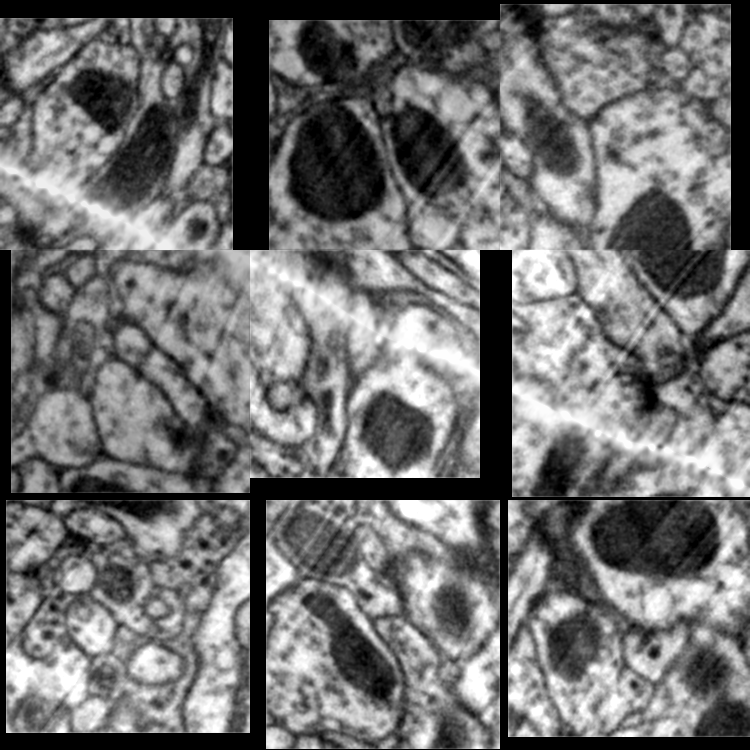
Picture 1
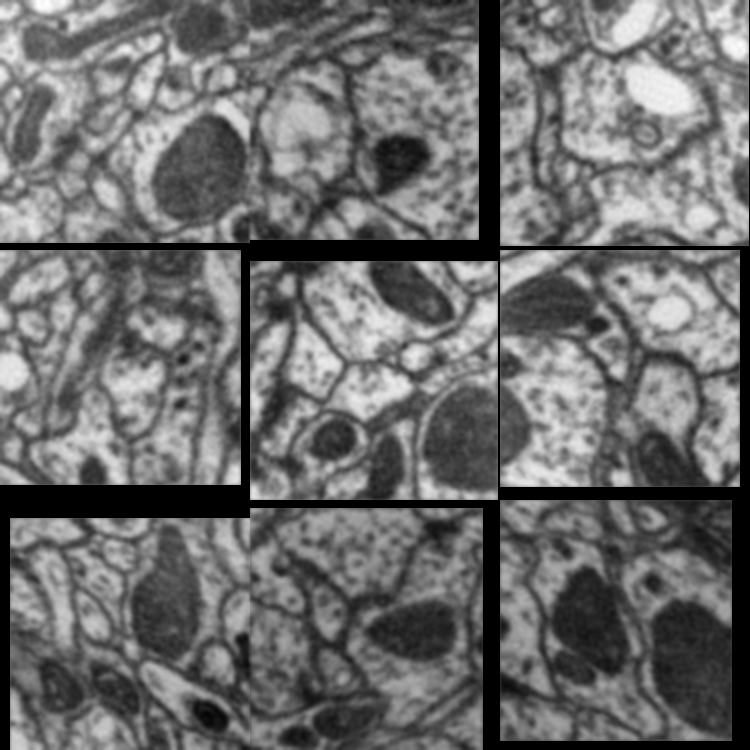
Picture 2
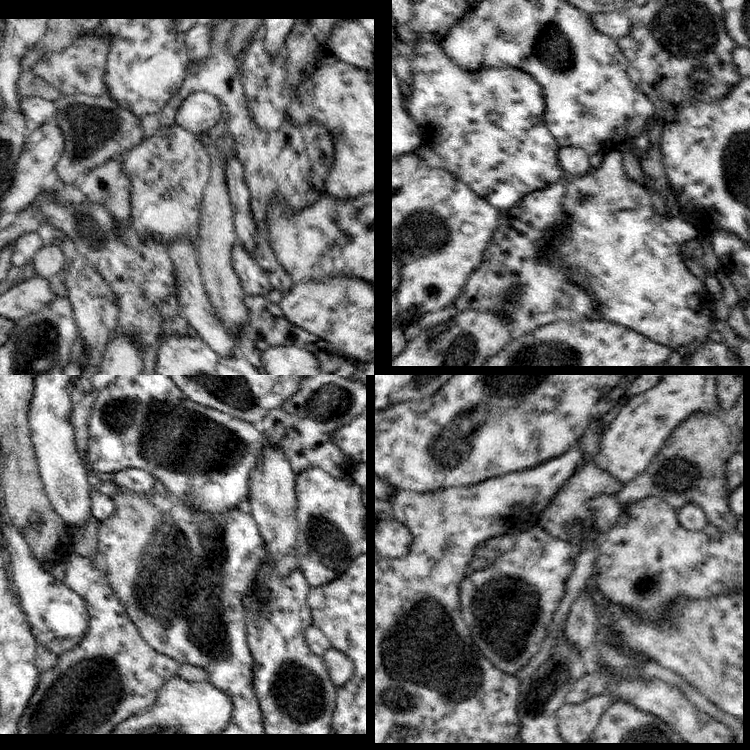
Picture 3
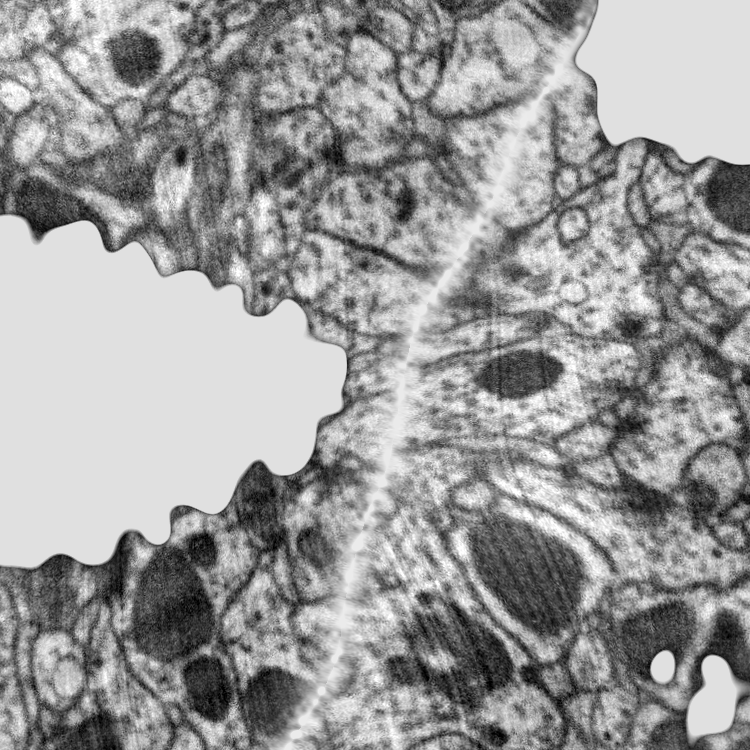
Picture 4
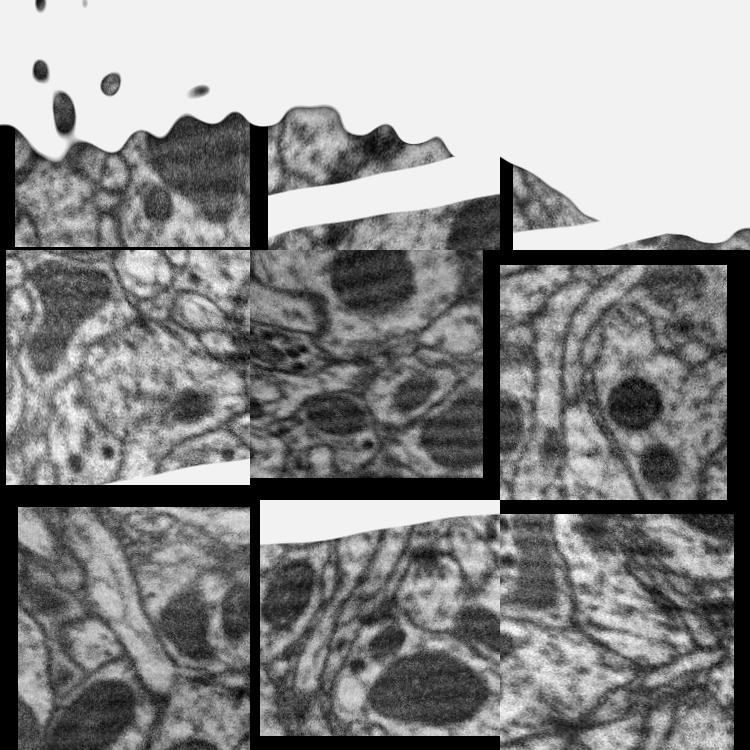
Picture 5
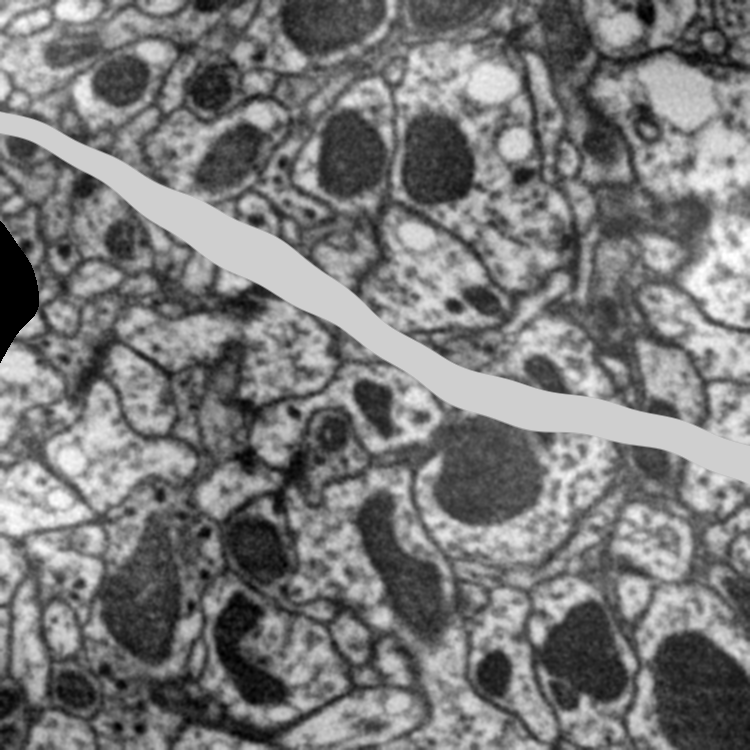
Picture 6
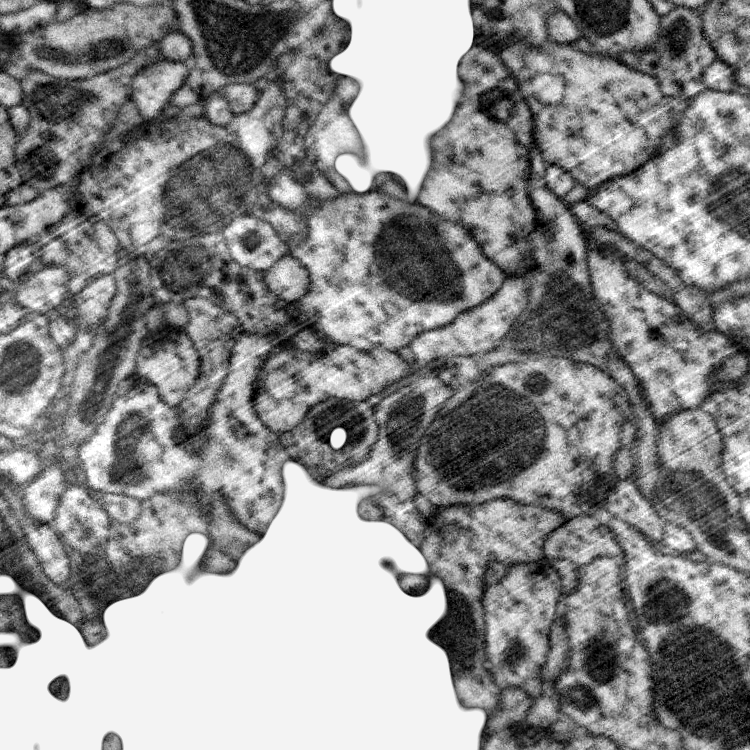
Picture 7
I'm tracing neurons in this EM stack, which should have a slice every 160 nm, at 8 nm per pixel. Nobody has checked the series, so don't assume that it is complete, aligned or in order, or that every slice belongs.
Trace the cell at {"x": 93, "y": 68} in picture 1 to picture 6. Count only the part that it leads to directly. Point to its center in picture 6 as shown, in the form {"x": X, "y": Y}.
{"x": 124, "y": 83}

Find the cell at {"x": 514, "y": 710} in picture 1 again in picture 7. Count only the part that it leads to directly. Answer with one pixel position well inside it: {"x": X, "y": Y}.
{"x": 519, "y": 609}

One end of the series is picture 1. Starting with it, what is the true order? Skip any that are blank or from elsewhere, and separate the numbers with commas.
1, 6, 2, 7, 5, 3, 4

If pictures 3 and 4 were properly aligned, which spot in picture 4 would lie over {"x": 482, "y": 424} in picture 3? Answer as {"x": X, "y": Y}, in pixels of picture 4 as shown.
{"x": 475, "y": 402}

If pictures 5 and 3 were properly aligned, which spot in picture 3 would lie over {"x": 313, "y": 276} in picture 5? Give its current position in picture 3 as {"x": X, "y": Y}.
{"x": 346, "y": 277}

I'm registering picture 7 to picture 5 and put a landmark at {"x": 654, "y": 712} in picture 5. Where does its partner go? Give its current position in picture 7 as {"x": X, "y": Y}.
{"x": 658, "y": 436}

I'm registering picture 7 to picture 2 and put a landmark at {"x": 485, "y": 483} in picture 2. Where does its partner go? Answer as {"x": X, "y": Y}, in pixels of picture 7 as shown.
{"x": 494, "y": 486}

